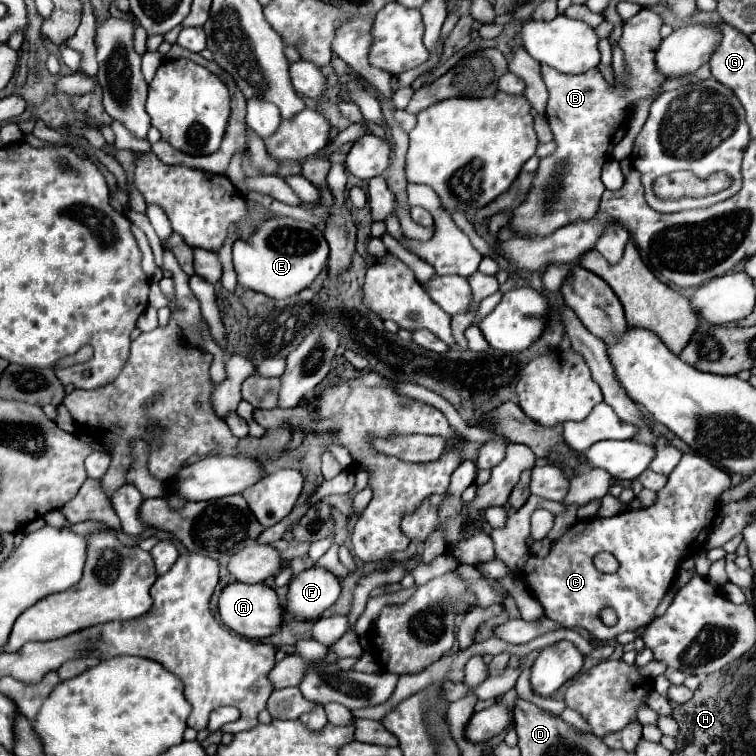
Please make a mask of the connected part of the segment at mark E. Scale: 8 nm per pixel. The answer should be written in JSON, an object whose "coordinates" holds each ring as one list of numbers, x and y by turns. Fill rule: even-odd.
{"coordinates":[[278,216,264,222,248,242,234,242,232,254,238,284,262,292,274,300,282,300,300,294,326,268,328,242,324,238,324,232,314,224]]}

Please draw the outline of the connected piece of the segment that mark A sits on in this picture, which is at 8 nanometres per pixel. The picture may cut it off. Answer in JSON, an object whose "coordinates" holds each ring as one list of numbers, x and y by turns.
{"coordinates":[[228,584,218,598,218,614,226,628,244,636,244,638,264,638,264,636,246,636,246,634,274,634,282,622,282,608,278,596,266,584]]}

